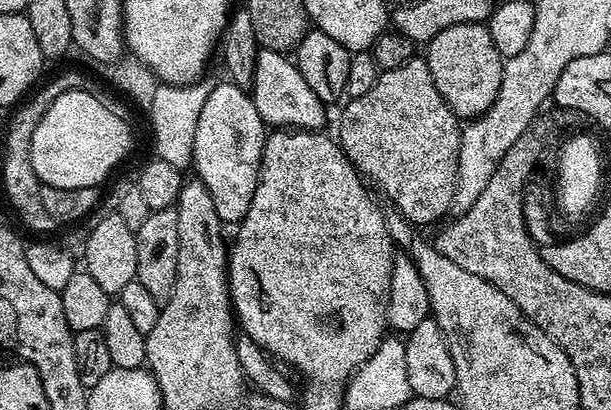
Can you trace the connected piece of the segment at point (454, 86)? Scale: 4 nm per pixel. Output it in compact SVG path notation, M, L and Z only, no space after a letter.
M486 23L449 26L427 42L425 50L429 74L433 74L441 98L445 98L460 121L470 122L493 106L497 90L501 90L505 60L497 54Z

